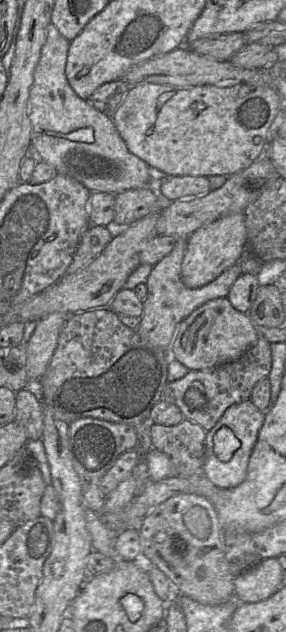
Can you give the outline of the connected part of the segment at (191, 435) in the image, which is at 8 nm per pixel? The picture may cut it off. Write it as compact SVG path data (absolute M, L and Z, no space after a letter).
M185 419L176 425L152 423L152 447L164 452L176 469L176 475L189 476L203 470L206 431Z

